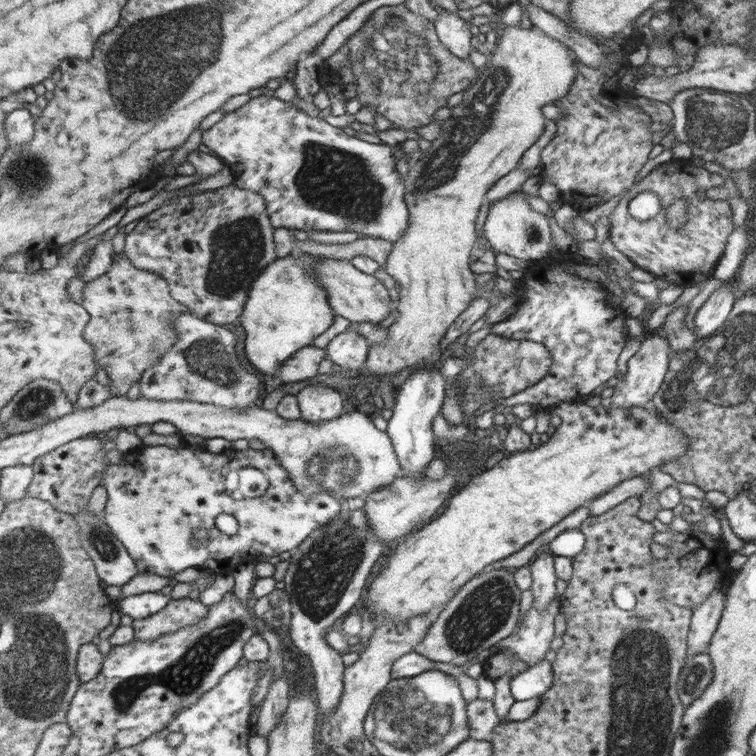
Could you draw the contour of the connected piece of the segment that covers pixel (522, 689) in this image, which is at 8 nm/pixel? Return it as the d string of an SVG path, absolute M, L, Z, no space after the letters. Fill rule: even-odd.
M544 657L536 665L511 678L511 692L516 701L543 698L554 687L554 682L552 663Z

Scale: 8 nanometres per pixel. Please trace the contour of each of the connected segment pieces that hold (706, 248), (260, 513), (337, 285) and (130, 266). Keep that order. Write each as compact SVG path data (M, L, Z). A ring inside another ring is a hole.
M672 158L670 161L656 167L618 199L614 212L609 214L609 238L617 250L629 257L636 267L643 268L656 277L664 277L672 284L682 284L688 287L696 286L716 273L715 266L724 254L730 232L734 230L732 212L730 212L730 206L728 206L726 198L721 200L717 192L714 192L714 188L720 189L720 186L724 186L724 184L726 184L726 180L720 174L709 172L704 166L692 165L690 160ZM640 192L654 192L658 196L661 202L661 212L658 216L642 220L634 218L632 213L628 211L630 200L638 196ZM668 194L672 194L673 201L680 198L688 199L688 222L678 230L672 230L670 224L666 224L666 209L670 205L670 196Z
M156 445L156 446L144 446L136 452L132 452L129 455L126 455L125 464L111 464L111 466L105 472L103 477L103 485L105 488L108 488L110 499L107 510L105 512L105 520L107 524L111 526L111 530L119 537L119 540L127 546L128 550L131 552L131 555L135 557L136 563L139 564L140 573L141 572L150 572L154 574L159 574L162 576L167 576L168 578L180 574L182 570L188 570L188 568L202 568L209 570L226 570L228 566L233 564L237 565L244 556L247 554L254 554L254 556L259 557L270 557L278 556L282 552L291 551L293 548L296 548L303 544L307 540L307 537L314 531L317 530L320 526L324 524L329 524L335 517L340 513L344 508L344 503L346 498L344 496L335 493L329 494L329 492L319 492L318 494L307 496L303 492L299 492L293 484L293 479L291 475L281 466L281 462L277 460L277 457L274 454L274 451L270 449L254 450L250 447L245 450L235 450L230 449L222 453L212 453L206 450L206 448L171 448L166 445ZM240 468L255 468L264 474L266 479L268 479L268 490L264 492L264 496L258 496L258 498L232 498L232 494L226 494L226 474L232 472L232 470L240 470ZM218 514L232 514L240 524L240 530L238 533L233 536L225 536L222 532L219 532L215 526L215 519ZM196 528L206 528L210 530L212 534L212 541L208 545L204 545L201 541L196 539L194 535Z
M324 257L317 262L315 269L316 280L327 290L331 308L336 314L350 320L352 324L372 322L376 325L391 313L393 303L386 286L374 275L355 268L350 259L338 260Z
M126 251L117 254L112 270L86 284L83 305L91 312L87 339L95 344L96 358L109 374L109 390L113 396L128 394L180 339L176 319L193 311L176 300L171 287L168 279L158 272L136 266Z

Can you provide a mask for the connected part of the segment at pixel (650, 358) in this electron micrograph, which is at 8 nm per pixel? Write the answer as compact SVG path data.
M650 334L641 340L640 349L627 362L627 372L622 374L621 381L615 387L611 396L611 404L617 407L651 407L654 395L663 385L669 372L671 348L667 339L660 335Z

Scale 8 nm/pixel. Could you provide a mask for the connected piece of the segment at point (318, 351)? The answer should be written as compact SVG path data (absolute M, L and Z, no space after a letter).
M310 345L295 352L288 358L282 367L279 367L278 374L283 383L302 382L306 378L312 378L318 374L320 362L326 358L326 350Z

